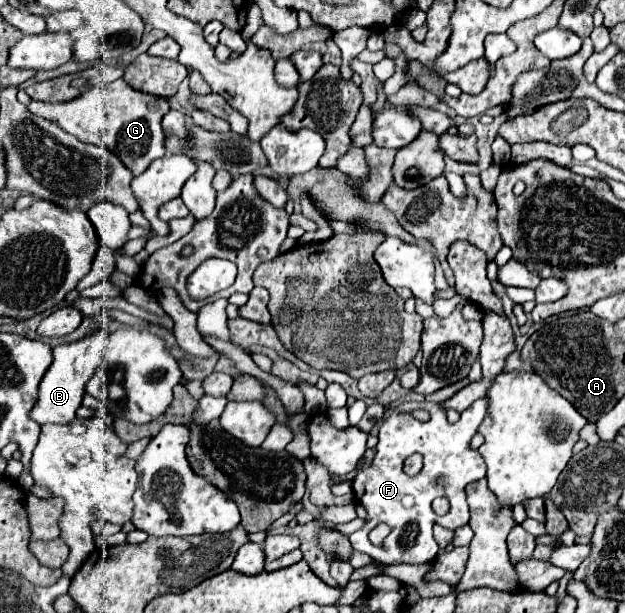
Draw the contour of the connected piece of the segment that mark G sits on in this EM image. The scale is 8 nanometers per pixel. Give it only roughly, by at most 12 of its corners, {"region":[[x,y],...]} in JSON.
{"region":[[123,79],[37,117],[107,147],[141,175],[165,155],[169,101]]}

